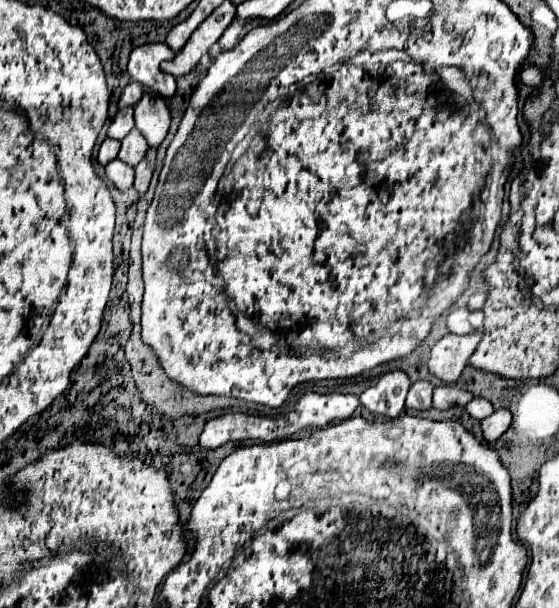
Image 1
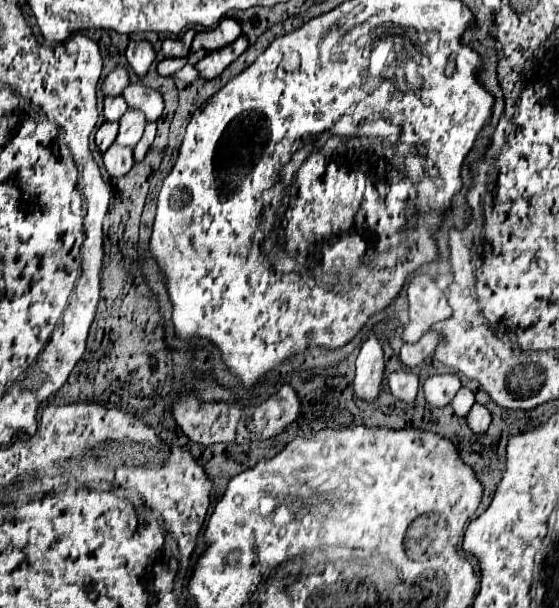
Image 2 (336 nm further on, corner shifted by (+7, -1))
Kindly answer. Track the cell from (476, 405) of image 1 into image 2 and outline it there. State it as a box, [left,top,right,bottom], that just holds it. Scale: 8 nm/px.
[452,386,476,416]

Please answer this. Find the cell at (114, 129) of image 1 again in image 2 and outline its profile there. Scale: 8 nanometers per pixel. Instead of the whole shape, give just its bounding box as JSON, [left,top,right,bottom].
[104,96,128,122]

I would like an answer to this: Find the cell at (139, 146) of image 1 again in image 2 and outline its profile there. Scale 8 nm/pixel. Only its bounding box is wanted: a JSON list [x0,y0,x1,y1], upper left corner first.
[116,110,146,148]

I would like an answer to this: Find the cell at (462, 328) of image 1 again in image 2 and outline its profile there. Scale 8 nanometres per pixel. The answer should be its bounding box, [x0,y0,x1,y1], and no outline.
[404,274,452,342]

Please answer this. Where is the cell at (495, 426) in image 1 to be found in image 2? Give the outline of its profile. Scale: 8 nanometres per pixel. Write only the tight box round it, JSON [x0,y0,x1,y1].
[466,404,492,434]

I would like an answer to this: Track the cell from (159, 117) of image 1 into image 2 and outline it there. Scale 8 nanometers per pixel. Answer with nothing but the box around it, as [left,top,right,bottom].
[122,82,164,122]

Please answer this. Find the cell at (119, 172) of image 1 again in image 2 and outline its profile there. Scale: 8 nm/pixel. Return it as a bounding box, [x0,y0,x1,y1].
[104,144,134,178]

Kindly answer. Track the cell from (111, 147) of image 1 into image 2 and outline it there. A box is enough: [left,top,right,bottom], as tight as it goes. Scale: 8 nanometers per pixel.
[96,122,118,152]

